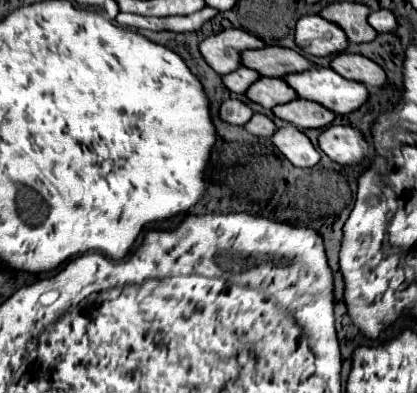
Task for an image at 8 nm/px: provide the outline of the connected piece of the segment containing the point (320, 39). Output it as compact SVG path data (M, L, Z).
M302 16L296 24L296 44L304 54L330 56L344 52L348 38L344 36L344 28L322 16Z

